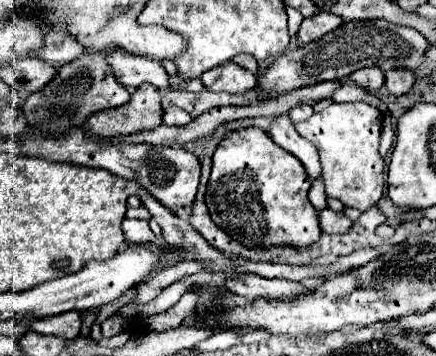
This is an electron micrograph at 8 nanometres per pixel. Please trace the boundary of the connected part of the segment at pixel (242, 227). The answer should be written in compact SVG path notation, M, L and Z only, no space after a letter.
M248 127L230 133L212 157L212 175L208 181L206 191L206 207L210 211L212 221L228 233L238 243L246 245L248 249L272 249L272 247L294 247L296 251L308 249L314 241L320 239L320 223L318 211L308 201L310 179L304 173L304 165L290 155L288 151L280 149L262 129Z

